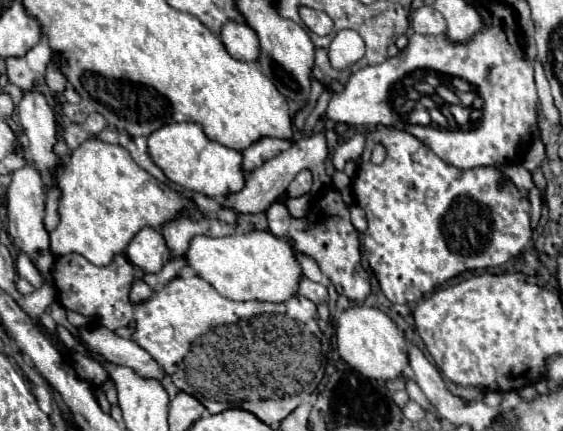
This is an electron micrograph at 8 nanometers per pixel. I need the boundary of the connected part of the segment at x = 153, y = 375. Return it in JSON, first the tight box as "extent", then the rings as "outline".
{"extent":[81,327,165,381],"outline":[[[83,327],[81,339],[89,349],[101,353],[107,361],[113,361],[115,365],[125,365],[133,369],[139,377],[161,381],[165,375],[163,369],[157,365],[157,361],[153,361],[153,357],[145,349],[141,349],[135,341],[121,339],[105,327],[95,329]]]}

